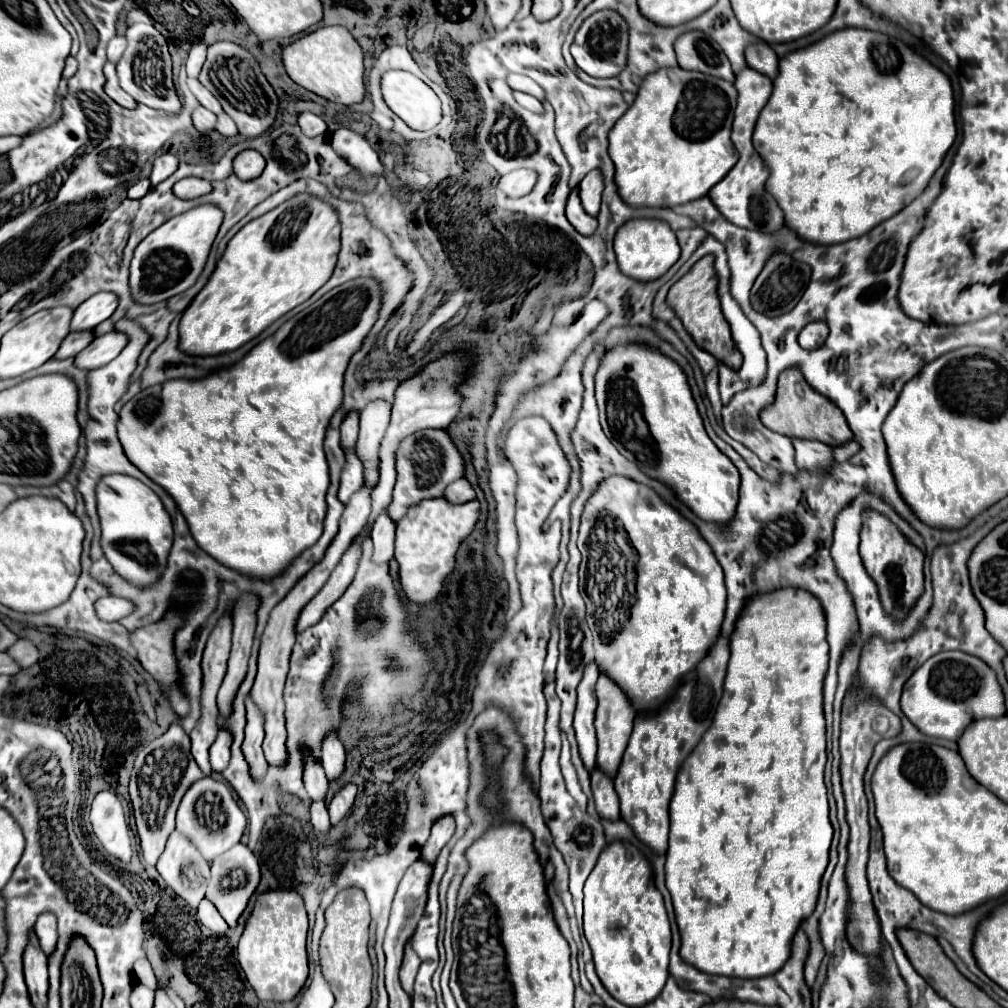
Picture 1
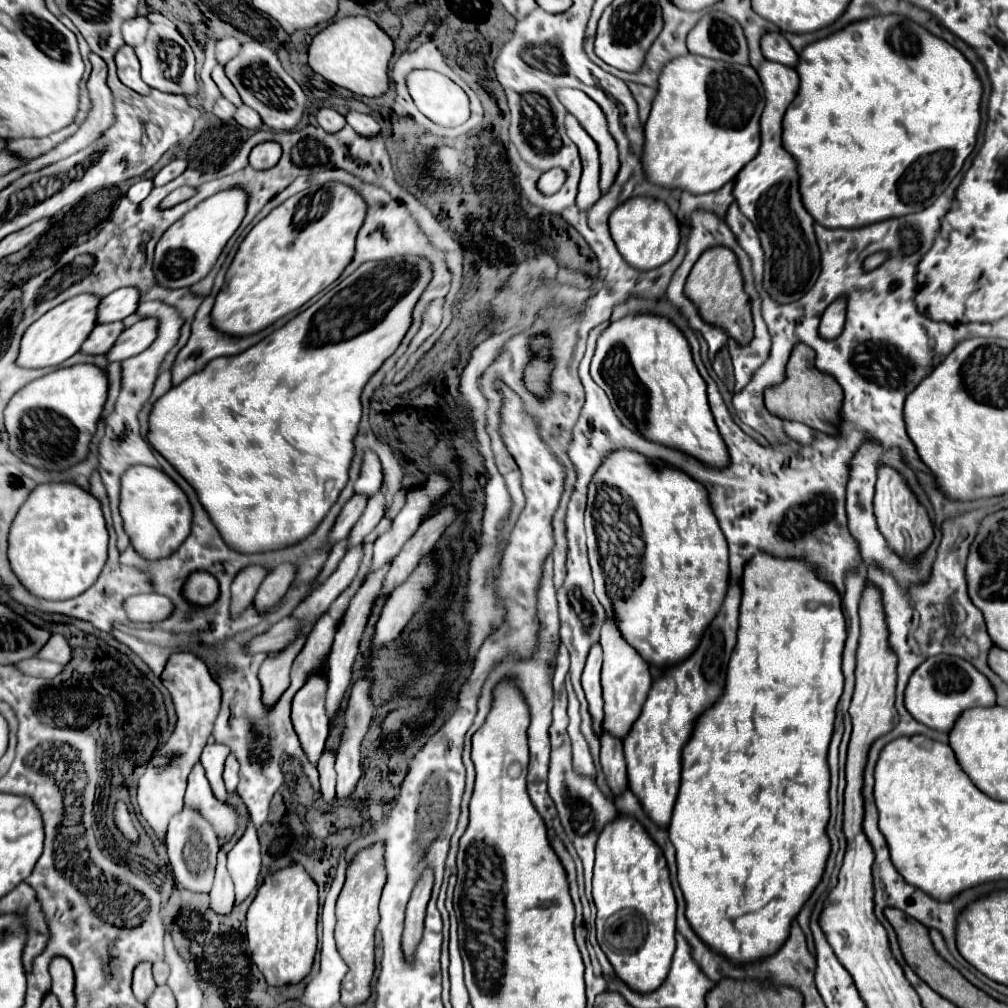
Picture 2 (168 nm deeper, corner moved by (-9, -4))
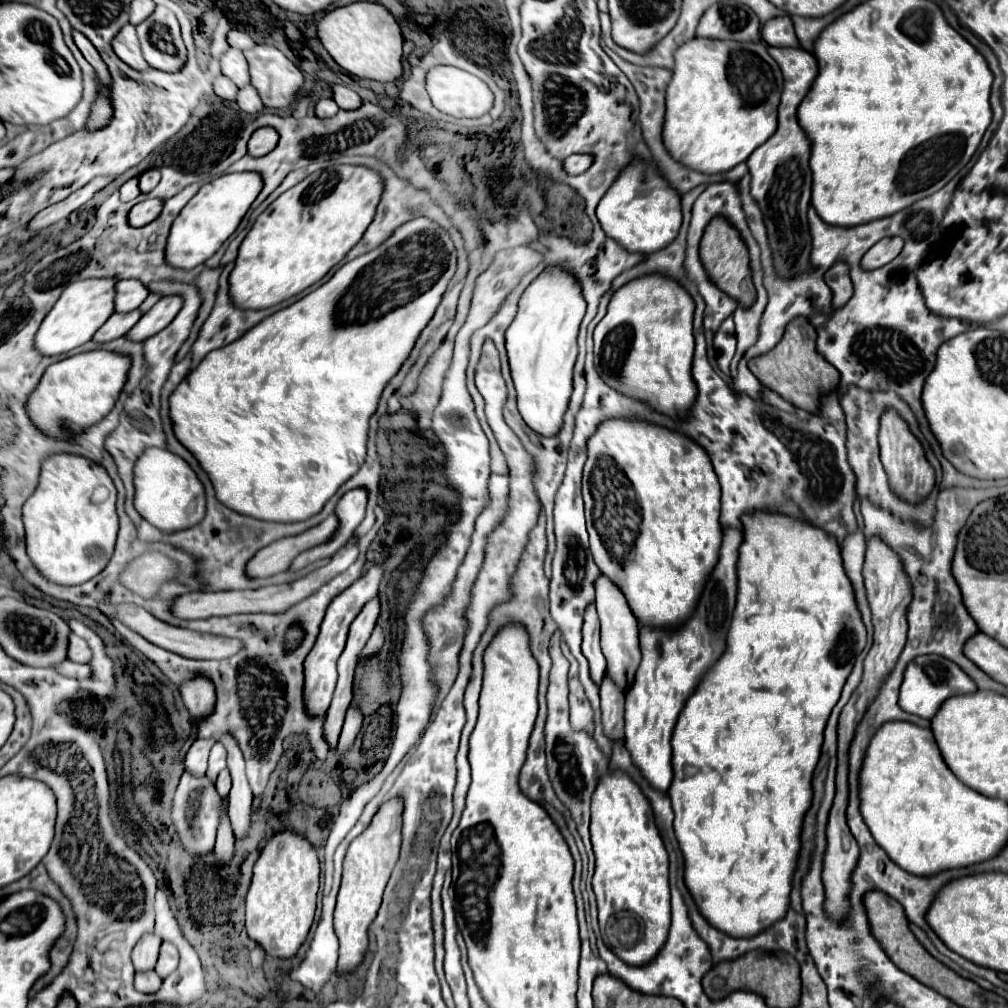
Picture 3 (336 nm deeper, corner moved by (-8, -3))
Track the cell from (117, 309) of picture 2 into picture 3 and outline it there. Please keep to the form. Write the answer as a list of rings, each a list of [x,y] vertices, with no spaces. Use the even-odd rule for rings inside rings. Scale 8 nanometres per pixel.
[[[119,280],[117,282],[117,300],[115,300],[115,312],[131,312],[141,306],[141,302],[149,296],[147,286],[143,286],[139,280]]]

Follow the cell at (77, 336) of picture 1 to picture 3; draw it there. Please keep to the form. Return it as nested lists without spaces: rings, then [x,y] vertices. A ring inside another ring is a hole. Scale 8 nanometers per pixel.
[[[131,310],[127,314],[119,314],[115,312],[115,316],[111,316],[107,320],[107,324],[103,324],[99,328],[99,332],[95,332],[93,340],[95,342],[109,342],[109,340],[115,340],[119,336],[125,336],[141,318],[141,312],[139,310]]]

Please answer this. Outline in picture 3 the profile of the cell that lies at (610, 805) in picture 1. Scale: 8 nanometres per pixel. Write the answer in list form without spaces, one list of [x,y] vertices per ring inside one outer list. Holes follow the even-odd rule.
[[[605,676],[601,682],[601,712],[605,734],[613,740],[623,738],[623,696],[625,692]]]

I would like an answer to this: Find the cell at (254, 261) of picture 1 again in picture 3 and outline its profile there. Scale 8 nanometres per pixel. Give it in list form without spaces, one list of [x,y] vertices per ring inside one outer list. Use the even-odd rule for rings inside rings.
[[[335,164],[321,172],[313,172],[297,186],[283,192],[275,202],[267,206],[255,220],[253,228],[245,236],[235,260],[235,268],[229,276],[231,298],[239,308],[269,308],[319,282],[333,264],[339,264],[343,256],[357,244],[365,228],[375,216],[375,208],[383,194],[383,178],[379,172],[357,164]]]

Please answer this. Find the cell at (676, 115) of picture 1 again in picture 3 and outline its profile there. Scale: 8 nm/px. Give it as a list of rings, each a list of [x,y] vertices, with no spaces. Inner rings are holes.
[[[691,38],[675,52],[673,78],[667,86],[667,114],[663,124],[663,142],[669,154],[685,166],[717,174],[731,170],[739,162],[747,160],[755,148],[773,136],[777,130],[777,106],[781,96],[783,76],[779,64],[767,52],[763,42],[731,44],[731,40],[707,40]]]

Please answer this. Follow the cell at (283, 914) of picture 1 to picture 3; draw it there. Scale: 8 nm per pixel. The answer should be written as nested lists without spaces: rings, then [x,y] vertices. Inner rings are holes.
[[[295,830],[275,832],[263,846],[247,894],[247,932],[267,954],[291,958],[309,934],[319,890],[319,858],[315,846]]]

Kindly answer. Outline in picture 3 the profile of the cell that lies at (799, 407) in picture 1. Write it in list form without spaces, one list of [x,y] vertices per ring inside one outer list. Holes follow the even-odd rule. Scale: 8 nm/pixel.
[[[805,316],[793,318],[785,326],[785,336],[767,354],[751,358],[749,370],[759,378],[761,384],[779,392],[787,402],[797,408],[817,412],[821,394],[833,392],[839,386],[839,372],[817,352],[817,332]]]

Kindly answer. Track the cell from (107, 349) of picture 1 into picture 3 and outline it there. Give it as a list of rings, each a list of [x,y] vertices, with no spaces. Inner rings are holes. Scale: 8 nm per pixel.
[[[163,296],[147,314],[143,314],[143,318],[135,324],[135,328],[129,330],[127,336],[135,342],[147,340],[149,336],[163,330],[177,316],[181,306],[183,306],[181,296]]]

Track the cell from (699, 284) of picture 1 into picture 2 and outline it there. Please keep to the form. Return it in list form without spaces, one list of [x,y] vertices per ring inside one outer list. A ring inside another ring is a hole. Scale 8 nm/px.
[[[712,247],[704,251],[704,255],[696,261],[692,267],[686,287],[684,287],[686,297],[696,305],[700,317],[714,325],[724,329],[728,337],[732,337],[740,347],[748,345],[752,341],[752,315],[750,315],[750,305],[748,305],[748,295],[744,293],[744,281],[738,269],[738,261],[734,253],[726,247]]]

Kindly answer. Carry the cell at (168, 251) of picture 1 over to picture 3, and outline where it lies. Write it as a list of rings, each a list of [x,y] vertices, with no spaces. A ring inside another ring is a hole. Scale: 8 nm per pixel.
[[[233,172],[211,180],[185,204],[171,226],[167,240],[167,262],[177,268],[195,268],[211,258],[221,244],[237,230],[241,218],[263,188],[263,180],[255,172]]]

